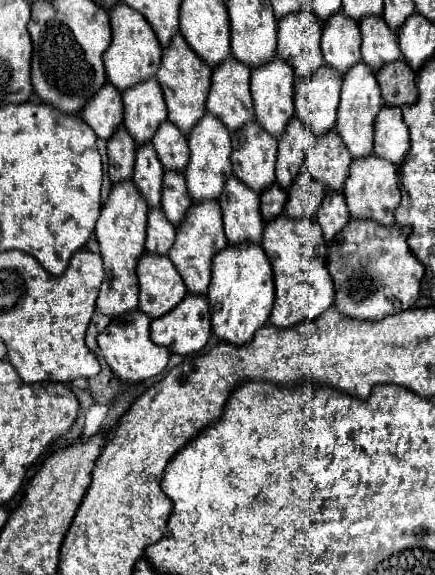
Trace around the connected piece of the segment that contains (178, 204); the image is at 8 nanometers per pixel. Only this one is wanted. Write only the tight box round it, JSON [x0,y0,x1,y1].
[162,171,192,225]

